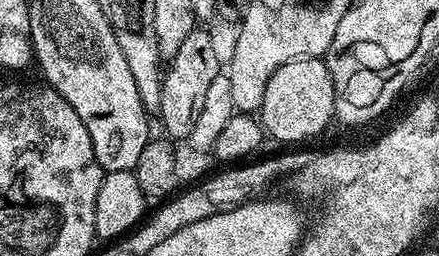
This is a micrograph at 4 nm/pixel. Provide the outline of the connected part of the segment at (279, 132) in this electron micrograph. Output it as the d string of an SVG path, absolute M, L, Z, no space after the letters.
M313 56L290 60L277 68L264 86L264 98L260 109L260 124L274 140L283 140L283 145L294 146L297 140L310 140L318 136L334 115L334 83L325 59Z

